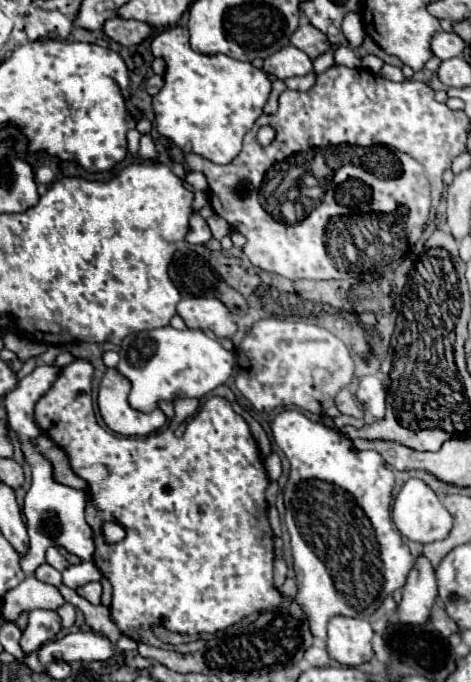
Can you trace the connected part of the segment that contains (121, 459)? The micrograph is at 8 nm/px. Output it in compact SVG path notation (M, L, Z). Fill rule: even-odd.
M75 359L71 365L63 367L59 371L59 377L51 385L51 389L39 399L39 403L35 407L35 419L37 419L37 425L69 455L73 471L81 479L85 479L89 483L91 501L87 505L87 523L93 529L93 543L95 543L93 563L99 567L101 575L107 577L111 581L111 585L113 585L113 601L111 601L111 607L109 607L113 623L121 631L125 631L123 635L131 637L137 643L155 645L159 649L171 649L171 645L161 643L153 635L153 631L151 631L153 625L163 625L169 631L189 633L189 635L195 635L195 633L217 633L217 631L227 629L229 625L235 625L237 621L241 621L243 617L247 617L251 613L263 613L267 609L283 609L283 605L287 605L287 597L283 597L275 589L275 585L273 585L273 559L275 559L275 555L273 555L273 533L271 533L271 527L269 527L269 521L267 521L267 501L265 501L265 489L269 485L269 477L267 477L265 465L263 465L263 461L259 457L259 447L257 447L257 443L255 443L255 439L253 439L245 419L241 415L237 415L231 409L229 401L225 401L223 397L211 397L211 399L205 401L203 409L193 415L193 419L189 421L189 425L185 429L185 435L181 439L177 439L173 435L171 427L165 427L161 433L153 433L149 437L115 435L115 433L103 429L97 423L92 396L89 396L92 389L92 377L93 365L89 361L85 361L85 359ZM105 521L119 523L127 531L127 537L121 543L117 543L117 545L107 545L103 535L101 535L101 529L99 529Z

